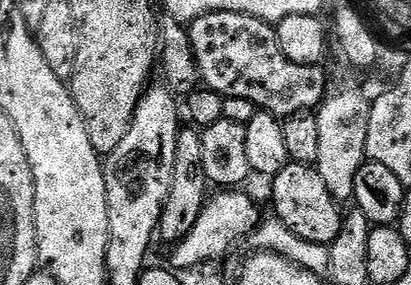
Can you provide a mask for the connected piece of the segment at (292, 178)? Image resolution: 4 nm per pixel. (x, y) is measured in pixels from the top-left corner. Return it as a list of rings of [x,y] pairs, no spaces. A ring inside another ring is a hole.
[[[288,163],[285,168],[271,177],[272,184],[272,208],[275,219],[285,224],[291,232],[298,234],[306,242],[315,244],[332,245],[334,238],[344,225],[345,213],[340,212],[341,201],[330,194],[330,186],[326,186],[322,174],[318,174],[315,166],[310,164]]]

